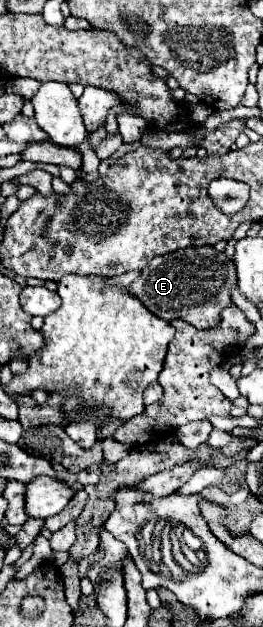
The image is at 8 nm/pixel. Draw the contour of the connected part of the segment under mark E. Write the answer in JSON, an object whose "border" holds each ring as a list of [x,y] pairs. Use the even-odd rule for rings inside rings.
{"border":[[[186,247],[152,259],[126,291],[134,295],[148,311],[164,321],[182,319],[196,329],[210,329],[220,323],[220,311],[228,307],[230,289],[236,285],[234,263],[212,247]]]}

